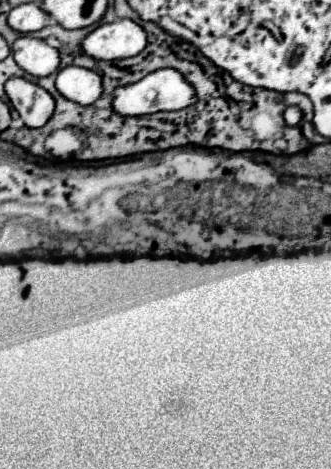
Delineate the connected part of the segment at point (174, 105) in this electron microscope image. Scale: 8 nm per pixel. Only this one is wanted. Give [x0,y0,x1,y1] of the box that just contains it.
[111,68,199,116]

